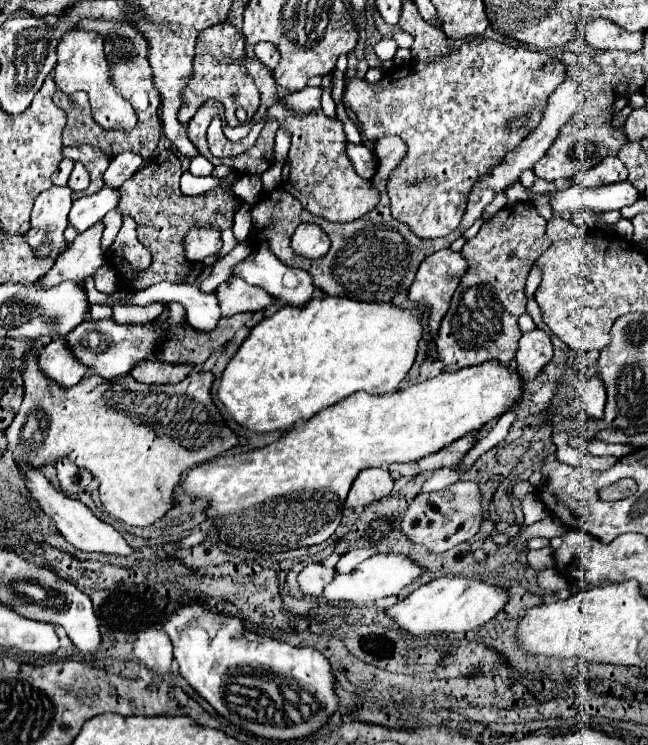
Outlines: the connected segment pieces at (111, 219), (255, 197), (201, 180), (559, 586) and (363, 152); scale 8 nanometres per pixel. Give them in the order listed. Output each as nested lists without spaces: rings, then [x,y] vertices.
[[[116,210],[114,212],[108,212],[106,216],[104,216],[104,226],[106,226],[106,230],[104,230],[104,236],[102,236],[102,252],[106,252],[108,248],[110,248],[110,244],[114,242],[114,236],[118,234],[118,230],[120,230],[120,224],[122,224],[122,214],[118,214]]]
[[[244,176],[238,182],[234,182],[232,190],[248,204],[256,204],[262,196],[262,180],[260,176]]]
[[[184,172],[180,178],[180,190],[186,196],[198,196],[198,194],[204,194],[204,192],[216,188],[218,182],[220,180],[214,176],[194,176],[190,172]]]
[[[556,568],[538,572],[538,586],[542,590],[550,590],[550,592],[558,594],[558,598],[562,600],[568,599],[572,595],[570,587],[568,590],[568,580]]]
[[[346,144],[348,148],[348,156],[356,168],[356,172],[366,178],[366,180],[372,180],[374,178],[374,172],[376,172],[376,156],[372,150],[368,150],[364,144]]]

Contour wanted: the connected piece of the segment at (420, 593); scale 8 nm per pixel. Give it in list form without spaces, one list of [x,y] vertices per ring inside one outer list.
[[[446,576],[420,586],[408,598],[388,608],[388,614],[402,630],[408,630],[412,636],[440,634],[440,632],[466,632],[492,620],[508,604],[508,600],[510,594],[502,586],[486,584],[474,578]]]

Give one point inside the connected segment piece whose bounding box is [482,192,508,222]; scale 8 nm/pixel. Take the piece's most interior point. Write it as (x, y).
(499, 201)

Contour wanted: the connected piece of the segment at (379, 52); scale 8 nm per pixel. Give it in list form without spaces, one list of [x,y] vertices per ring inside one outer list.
[[[384,38],[384,40],[380,40],[380,42],[376,44],[376,56],[378,56],[382,62],[392,60],[394,54],[396,54],[396,50],[398,50],[398,46],[396,46],[396,42],[394,42],[392,38]]]

